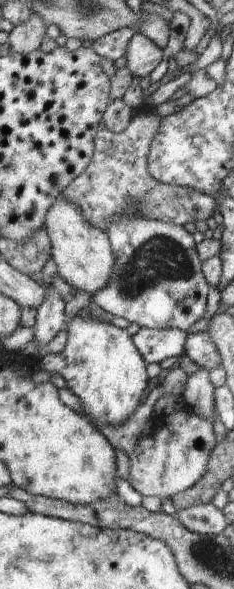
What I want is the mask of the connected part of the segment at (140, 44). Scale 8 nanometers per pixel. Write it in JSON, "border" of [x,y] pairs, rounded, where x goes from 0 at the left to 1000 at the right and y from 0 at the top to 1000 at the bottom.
{"border":[[[585,56],[543,78],[534,98],[543,100],[538,119],[598,136],[654,124],[684,98],[684,87],[650,70]]]}

